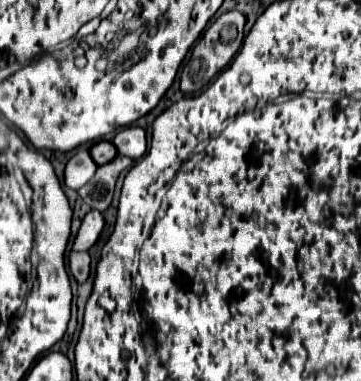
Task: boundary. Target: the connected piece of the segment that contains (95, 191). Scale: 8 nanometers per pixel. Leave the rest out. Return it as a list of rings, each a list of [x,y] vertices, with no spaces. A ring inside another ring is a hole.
[[[118,155],[114,161],[98,167],[96,175],[82,189],[78,189],[80,197],[84,199],[84,203],[88,203],[92,209],[98,209],[100,213],[104,213],[110,207],[110,203],[112,203],[118,175],[126,167],[132,167],[132,163],[134,161],[130,161],[128,157]]]

